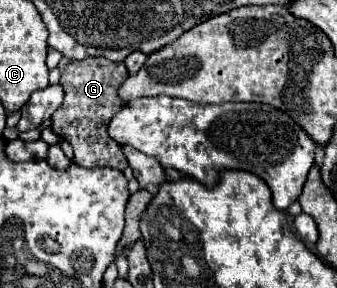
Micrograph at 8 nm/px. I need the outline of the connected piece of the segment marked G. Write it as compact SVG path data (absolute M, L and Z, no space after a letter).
M63 57L59 61L61 87L65 91L65 101L57 113L51 117L51 129L63 141L67 141L75 151L75 163L79 167L113 167L123 171L127 159L123 147L109 137L107 127L115 113L125 107L125 101L119 97L119 87L127 79L127 67L123 63L113 63L105 57L89 57L83 61L73 61Z

